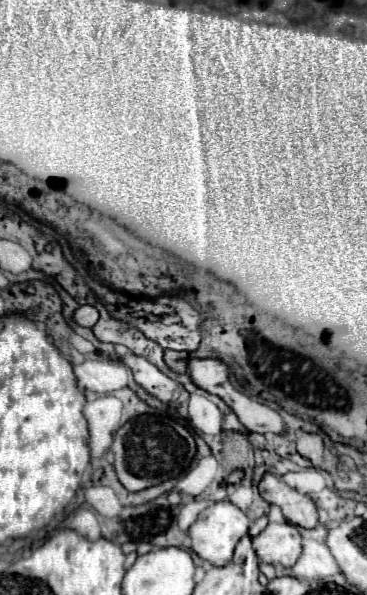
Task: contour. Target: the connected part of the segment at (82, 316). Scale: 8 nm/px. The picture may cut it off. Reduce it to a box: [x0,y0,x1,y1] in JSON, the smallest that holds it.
[74,304,98,328]

